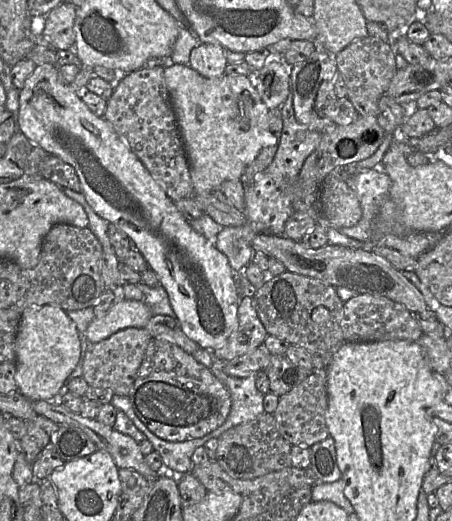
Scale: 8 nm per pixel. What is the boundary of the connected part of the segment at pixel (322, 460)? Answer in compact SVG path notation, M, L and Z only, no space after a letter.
M332 437L317 442L309 447L310 466L318 482L332 483L342 479L337 464L335 443Z

